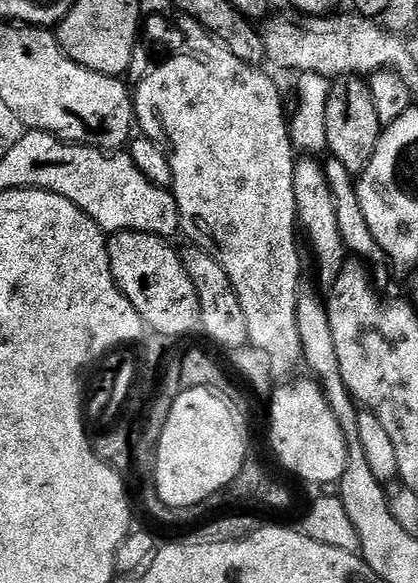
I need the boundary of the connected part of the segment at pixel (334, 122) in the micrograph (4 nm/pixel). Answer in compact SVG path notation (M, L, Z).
M358 76L341 77L330 82L328 106L325 108L326 152L342 164L346 171L358 175L369 167L373 151L379 142L381 126L373 107L371 90L366 80Z

